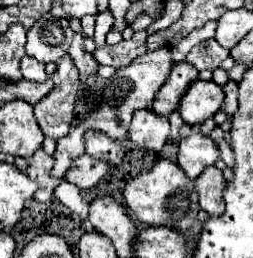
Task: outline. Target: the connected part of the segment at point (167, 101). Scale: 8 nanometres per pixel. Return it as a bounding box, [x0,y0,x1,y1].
[153,62,199,116]

